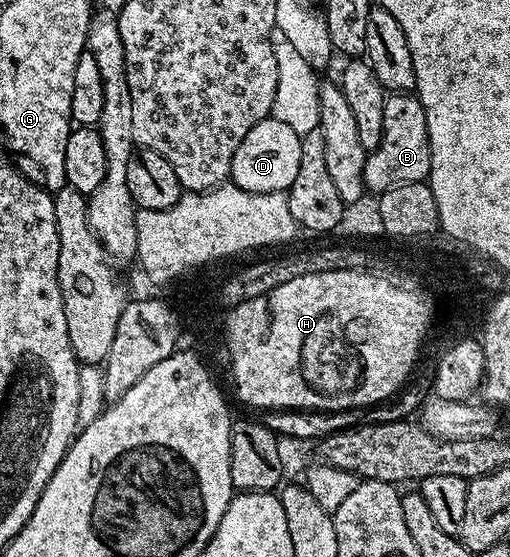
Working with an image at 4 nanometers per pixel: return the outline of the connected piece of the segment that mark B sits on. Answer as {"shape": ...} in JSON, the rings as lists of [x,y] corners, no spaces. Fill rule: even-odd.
{"shape":[[[393,91],[384,97],[384,129],[382,141],[368,152],[364,166],[364,185],[369,192],[383,193],[399,183],[422,183],[430,173],[432,150],[426,129],[424,101],[419,95]]]}

